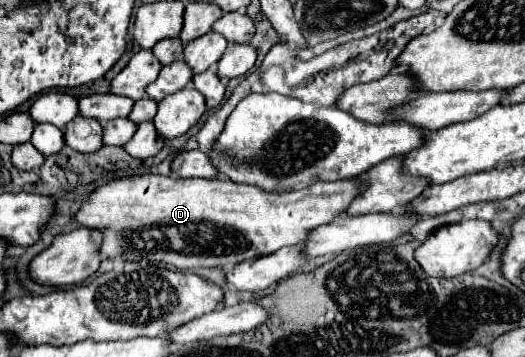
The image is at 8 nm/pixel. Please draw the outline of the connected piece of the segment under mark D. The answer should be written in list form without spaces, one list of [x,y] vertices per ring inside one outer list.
[[[133,175],[123,179],[113,179],[111,183],[99,187],[91,193],[89,201],[79,207],[75,219],[85,227],[99,227],[103,231],[103,259],[115,259],[125,253],[127,261],[147,259],[151,263],[171,265],[179,271],[189,271],[195,267],[223,267],[231,269],[237,263],[253,257],[271,255],[279,247],[305,243],[309,233],[347,213],[351,201],[365,189],[359,177],[343,181],[315,181],[299,191],[271,193],[255,185],[233,183],[231,179],[173,179],[163,175]]]

